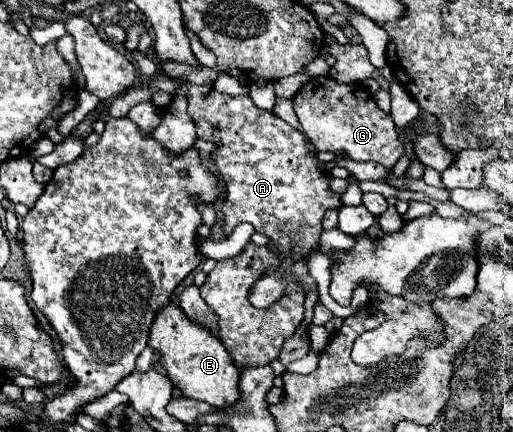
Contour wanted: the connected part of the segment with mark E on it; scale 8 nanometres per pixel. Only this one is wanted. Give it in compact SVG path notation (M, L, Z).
M169 305L155 317L149 335L149 347L161 353L161 363L167 375L171 377L173 383L177 383L177 387L183 391L185 397L189 399L193 397L197 401L211 403L215 407L225 407L239 401L241 369L233 363L223 343L217 337L213 337L207 329L193 325L179 307Z

